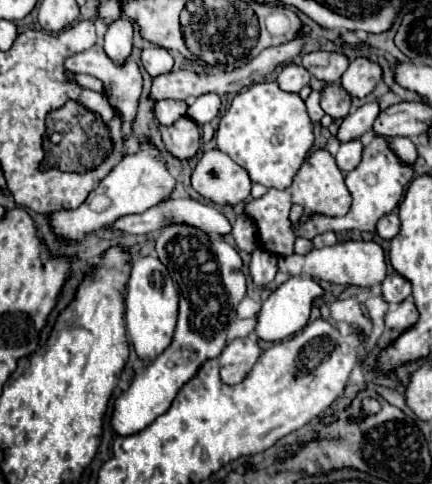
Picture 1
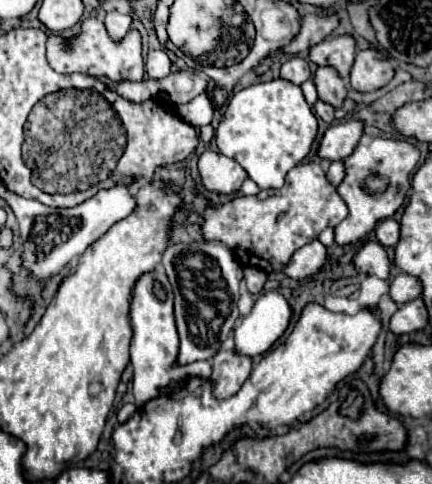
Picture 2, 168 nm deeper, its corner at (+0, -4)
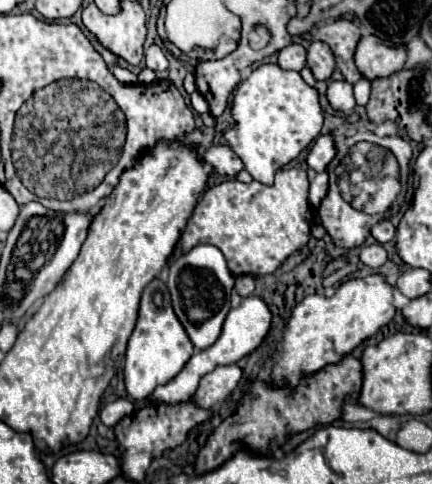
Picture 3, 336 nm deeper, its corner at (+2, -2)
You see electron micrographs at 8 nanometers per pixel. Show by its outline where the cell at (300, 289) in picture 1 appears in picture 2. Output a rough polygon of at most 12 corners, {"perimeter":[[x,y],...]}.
{"perimeter":[[279,292],[257,298],[235,328],[235,350],[267,352],[293,310]]}

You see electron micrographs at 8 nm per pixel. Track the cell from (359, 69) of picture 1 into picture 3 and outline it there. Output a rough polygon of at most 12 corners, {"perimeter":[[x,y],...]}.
{"perimeter":[[363,36],[355,64],[367,80],[399,72],[405,46]]}

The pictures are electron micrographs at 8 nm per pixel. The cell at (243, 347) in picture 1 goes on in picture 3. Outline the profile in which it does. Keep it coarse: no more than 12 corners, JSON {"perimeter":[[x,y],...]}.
{"perimeter":[[235,364],[217,366],[201,378],[191,396],[205,410],[235,390],[241,370]]}

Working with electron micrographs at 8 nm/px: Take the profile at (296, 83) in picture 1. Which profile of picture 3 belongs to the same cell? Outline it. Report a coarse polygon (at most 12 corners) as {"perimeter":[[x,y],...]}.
{"perimeter":[[289,44],[279,50],[283,70],[301,72],[305,66],[305,48]]}

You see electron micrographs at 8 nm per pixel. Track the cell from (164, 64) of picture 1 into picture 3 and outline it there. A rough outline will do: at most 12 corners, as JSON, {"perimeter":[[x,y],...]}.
{"perimeter":[[157,44],[145,50],[145,64],[153,72],[167,70],[167,58]]}

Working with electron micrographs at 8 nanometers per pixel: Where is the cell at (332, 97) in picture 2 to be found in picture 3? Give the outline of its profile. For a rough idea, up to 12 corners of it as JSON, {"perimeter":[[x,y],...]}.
{"perimeter":[[311,42],[307,66],[317,80],[327,80],[335,58],[325,42]]}

